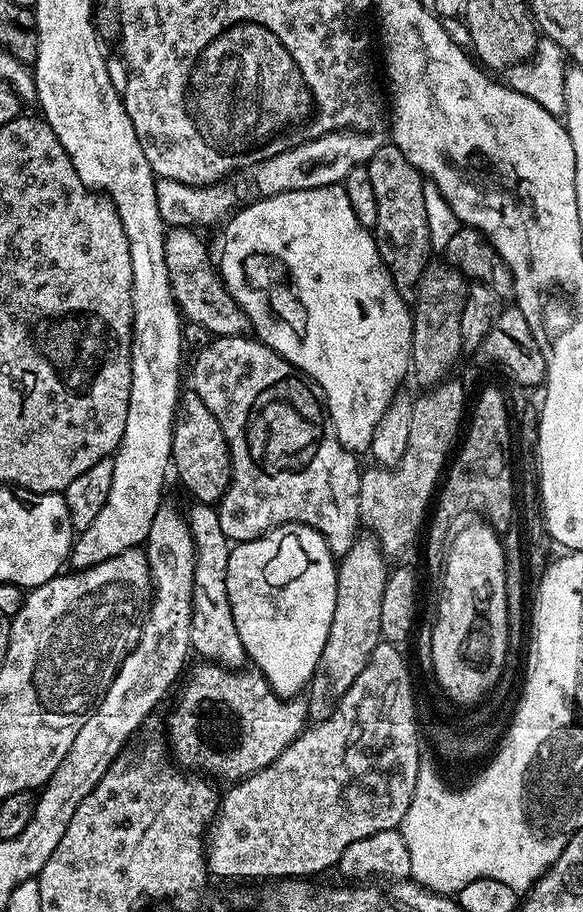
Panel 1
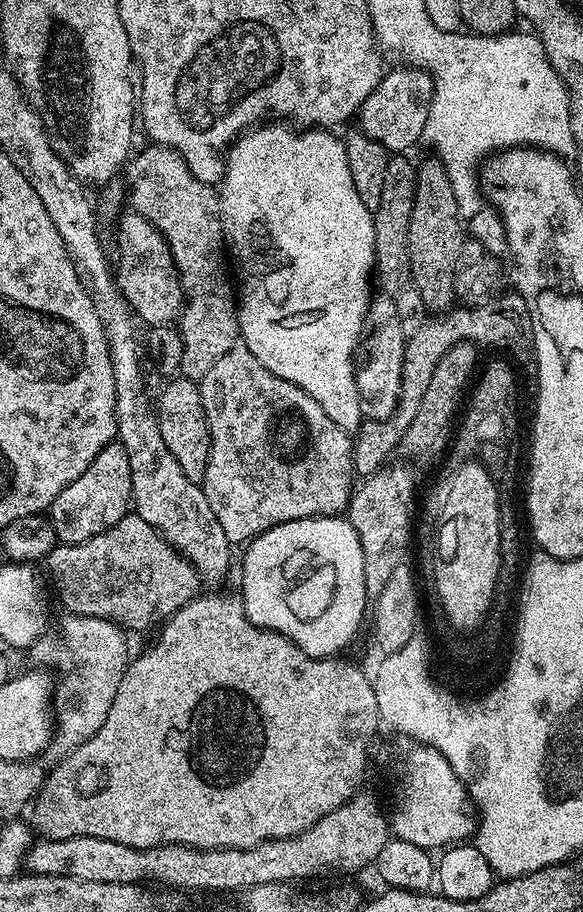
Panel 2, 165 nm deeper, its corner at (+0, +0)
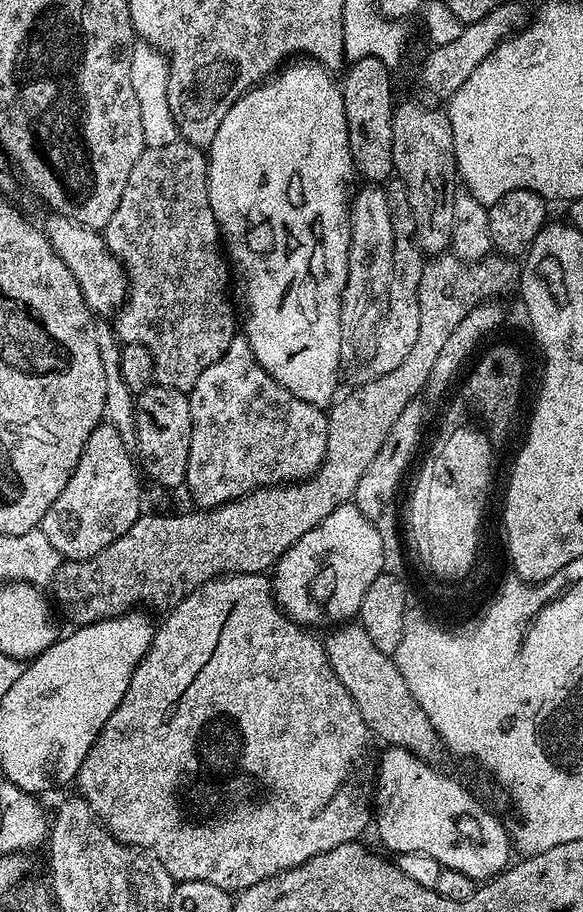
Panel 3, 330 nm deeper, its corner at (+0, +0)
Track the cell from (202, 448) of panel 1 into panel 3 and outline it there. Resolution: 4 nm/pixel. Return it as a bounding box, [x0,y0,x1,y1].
[134,383,192,488]

